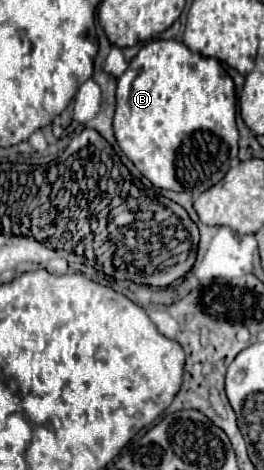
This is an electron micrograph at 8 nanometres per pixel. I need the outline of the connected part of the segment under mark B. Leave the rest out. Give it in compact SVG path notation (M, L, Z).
M152 40L140 48L140 52L130 60L128 70L118 78L118 90L116 90L116 114L114 114L114 134L118 140L120 150L134 162L134 166L158 188L176 190L176 192L188 192L192 198L208 190L210 186L218 184L226 170L236 166L238 160L238 128L236 128L236 93L234 82L228 76L228 72L220 66L216 58L208 58L202 54L194 54L188 50L184 42L178 40Z

